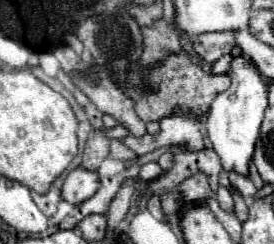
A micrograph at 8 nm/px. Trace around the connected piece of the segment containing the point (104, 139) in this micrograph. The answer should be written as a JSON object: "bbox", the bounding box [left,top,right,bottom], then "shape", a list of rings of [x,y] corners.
{"bbox":[83,129,111,171],"shape":[[[95,129],[93,137],[87,141],[85,151],[83,151],[83,167],[97,171],[103,159],[109,155],[109,143],[111,139],[105,135],[105,129]]]}

